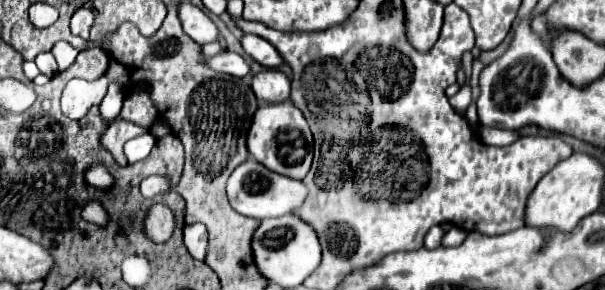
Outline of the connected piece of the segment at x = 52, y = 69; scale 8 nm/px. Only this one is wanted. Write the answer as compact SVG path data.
M48 51L48 53L40 53L36 59L36 65L40 69L40 73L44 73L46 77L54 77L58 73L58 65L56 65L56 59L54 55Z

